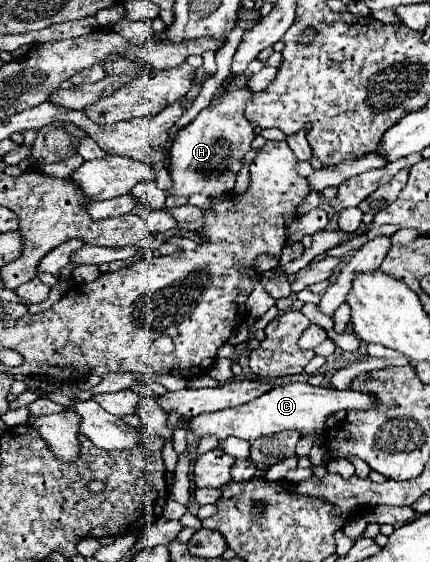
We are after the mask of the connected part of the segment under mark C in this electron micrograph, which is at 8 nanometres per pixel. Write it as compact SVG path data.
M293 382L285 386L275 386L267 394L235 408L219 410L219 412L207 412L203 416L195 416L195 420L189 420L189 428L195 434L195 438L217 438L219 442L235 436L241 440L255 440L259 436L267 436L281 430L299 430L301 434L307 432L323 432L325 420L329 414L337 410L369 410L375 408L375 398L369 394L361 394L355 390L335 390L335 388L323 388L323 386L311 386L303 382Z

